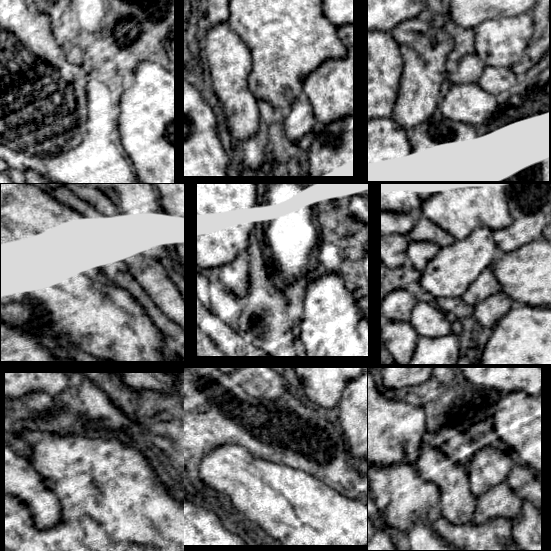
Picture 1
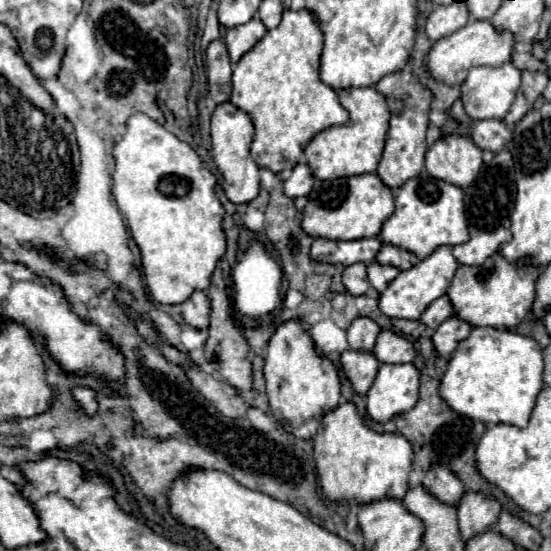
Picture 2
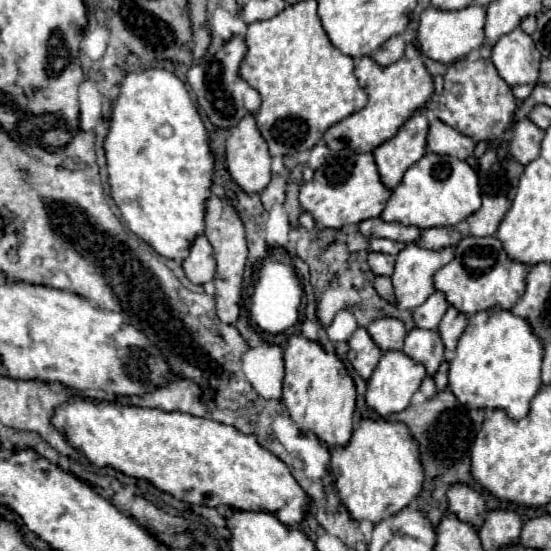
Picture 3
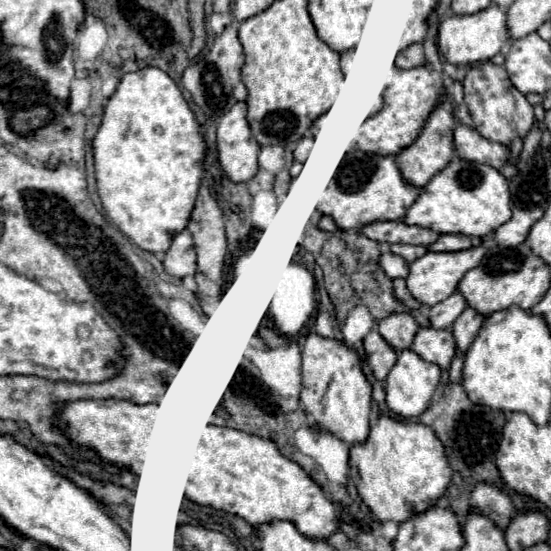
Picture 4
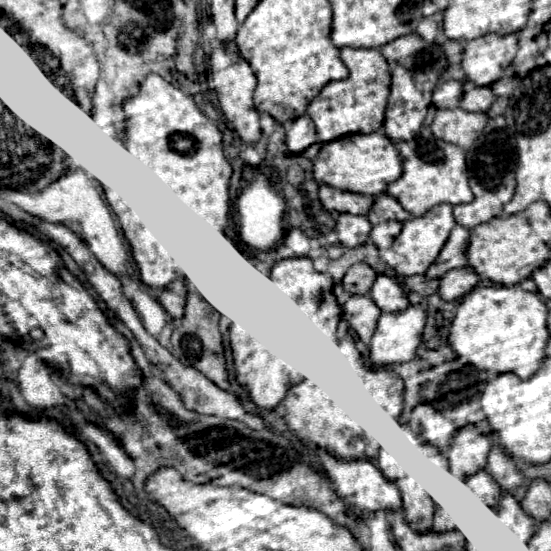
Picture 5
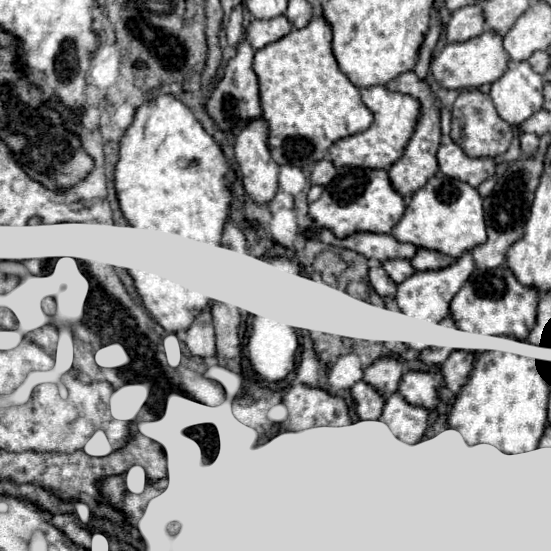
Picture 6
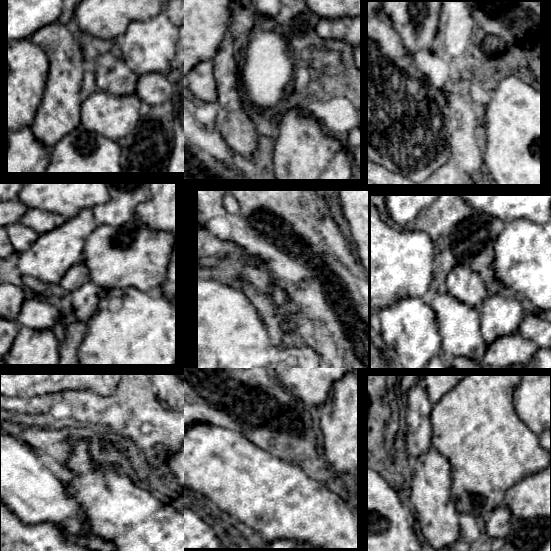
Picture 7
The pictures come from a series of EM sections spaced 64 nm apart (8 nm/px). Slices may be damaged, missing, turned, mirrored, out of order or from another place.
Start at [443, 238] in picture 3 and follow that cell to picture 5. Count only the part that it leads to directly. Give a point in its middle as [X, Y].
[386, 208]

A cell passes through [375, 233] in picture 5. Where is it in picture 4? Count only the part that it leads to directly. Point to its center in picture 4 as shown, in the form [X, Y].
[410, 253]

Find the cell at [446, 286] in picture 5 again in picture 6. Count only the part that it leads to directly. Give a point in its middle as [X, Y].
[456, 371]

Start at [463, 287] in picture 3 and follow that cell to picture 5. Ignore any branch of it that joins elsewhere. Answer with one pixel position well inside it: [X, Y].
[505, 251]

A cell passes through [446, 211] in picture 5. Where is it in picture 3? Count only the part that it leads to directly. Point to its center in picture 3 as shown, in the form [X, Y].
[414, 281]

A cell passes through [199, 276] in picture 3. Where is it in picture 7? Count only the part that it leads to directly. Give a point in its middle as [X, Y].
[203, 83]

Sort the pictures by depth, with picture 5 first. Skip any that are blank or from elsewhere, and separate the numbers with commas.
5, 1, 2, 7, 6, 4, 3

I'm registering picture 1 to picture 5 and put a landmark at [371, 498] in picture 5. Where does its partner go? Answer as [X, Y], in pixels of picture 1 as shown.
[410, 492]

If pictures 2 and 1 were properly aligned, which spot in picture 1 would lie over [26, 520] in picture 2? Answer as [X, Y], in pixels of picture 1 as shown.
[54, 506]

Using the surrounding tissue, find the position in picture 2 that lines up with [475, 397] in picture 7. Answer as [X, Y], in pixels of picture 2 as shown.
[275, 58]

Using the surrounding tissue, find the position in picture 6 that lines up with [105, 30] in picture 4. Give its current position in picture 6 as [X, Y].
[116, 58]

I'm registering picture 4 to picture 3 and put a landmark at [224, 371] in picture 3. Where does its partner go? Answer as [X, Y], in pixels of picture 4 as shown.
[244, 379]

